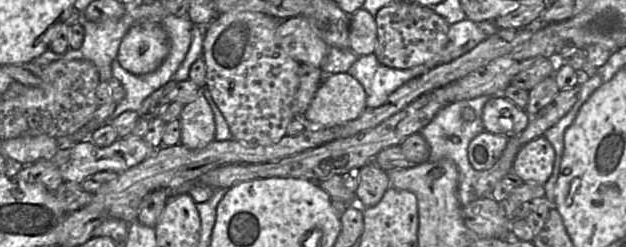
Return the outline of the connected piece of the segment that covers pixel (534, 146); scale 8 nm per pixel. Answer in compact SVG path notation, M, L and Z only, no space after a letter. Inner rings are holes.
M540 136L524 144L517 152L512 171L524 182L544 185L552 174L555 150L552 144Z

